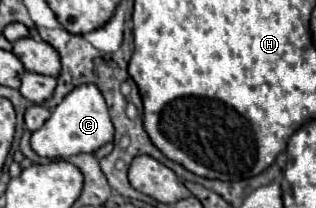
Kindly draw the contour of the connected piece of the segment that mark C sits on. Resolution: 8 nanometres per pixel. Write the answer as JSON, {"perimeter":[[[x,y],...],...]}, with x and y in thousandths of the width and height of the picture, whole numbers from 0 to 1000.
{"perimeter":[[[301,409],[237,418],[161,543],[155,582],[98,649],[98,707],[117,745],[155,764],[212,764],[250,736],[294,736],[358,678],[358,591],[320,438]]]}

